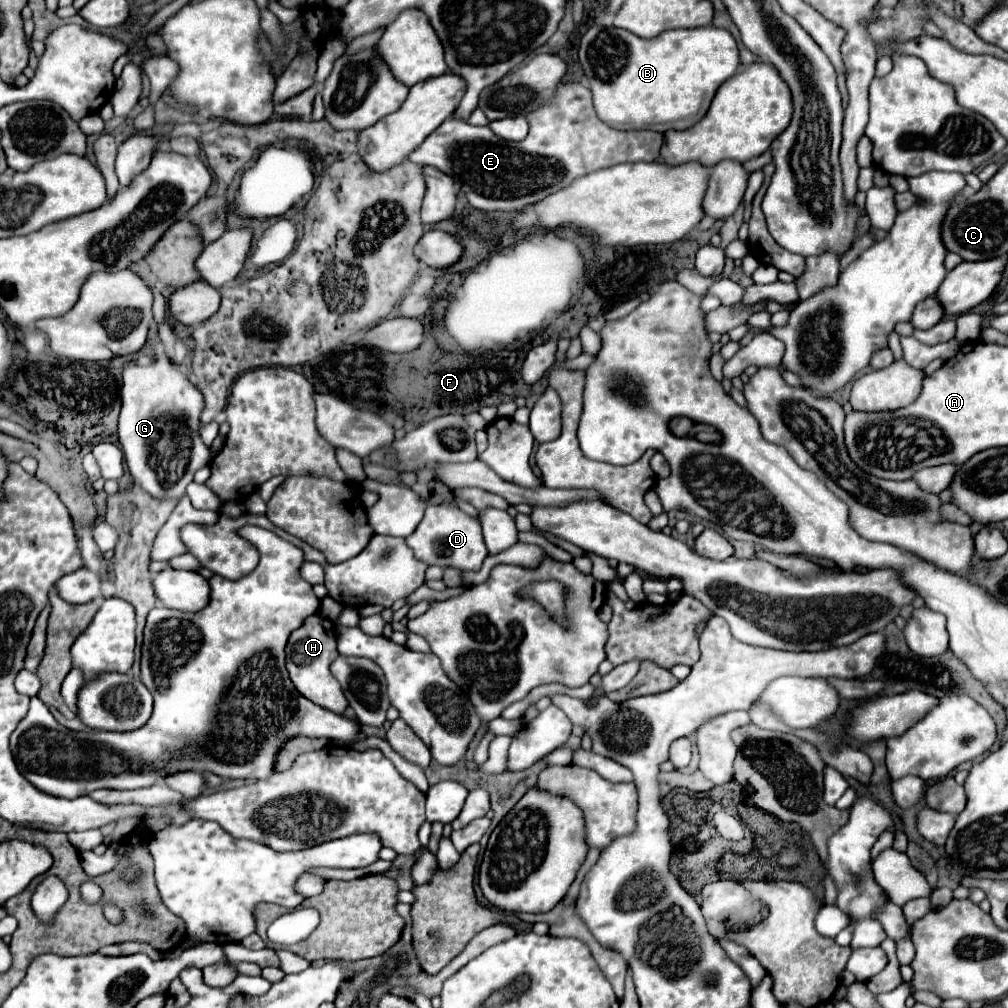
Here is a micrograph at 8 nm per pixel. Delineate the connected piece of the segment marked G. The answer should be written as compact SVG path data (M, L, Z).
M167 358L151 366L129 366L123 372L119 444L133 482L157 500L185 496L193 474L209 464L209 448L199 438L201 404L201 392Z

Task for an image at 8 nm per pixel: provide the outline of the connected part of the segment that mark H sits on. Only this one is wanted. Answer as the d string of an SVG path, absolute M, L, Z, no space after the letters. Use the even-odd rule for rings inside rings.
M319 614L305 618L303 626L297 628L295 632L291 632L285 652L287 652L287 670L289 670L291 682L305 698L309 698L311 702L315 702L331 712L343 712L347 708L347 698L343 696L339 682L329 672L329 664L337 656L335 626L329 620L323 622L323 618Z

